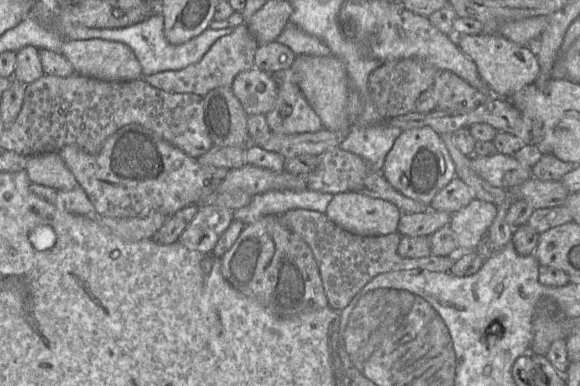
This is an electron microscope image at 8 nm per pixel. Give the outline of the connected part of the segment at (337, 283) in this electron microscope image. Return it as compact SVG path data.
M291 209L279 215L281 222L305 241L318 264L322 284L329 306L341 311L353 297L375 276L398 270L427 270L449 272L456 261L452 256L429 254L421 258L406 258L398 254L401 235L391 233L377 236L360 236L343 230L324 214L307 209Z

